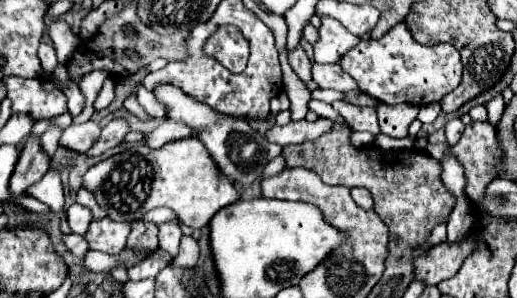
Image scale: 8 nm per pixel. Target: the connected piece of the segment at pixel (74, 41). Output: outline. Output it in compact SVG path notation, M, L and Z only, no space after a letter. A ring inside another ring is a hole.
M55 21L51 27L49 27L49 35L53 39L53 45L55 45L55 51L57 51L57 57L61 63L65 63L73 51L77 49L79 45L79 37L71 33L69 25L63 23L63 21Z

